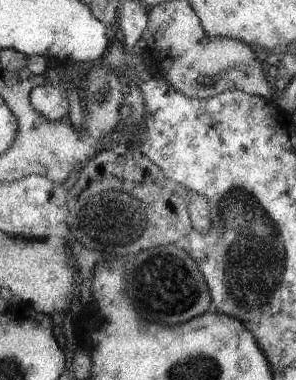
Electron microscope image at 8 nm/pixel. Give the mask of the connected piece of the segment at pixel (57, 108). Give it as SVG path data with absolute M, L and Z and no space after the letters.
M49 66L43 77L45 77L43 85L35 86L30 93L33 109L49 121L67 120L67 93L63 93L63 85L59 85L61 80L55 68Z

